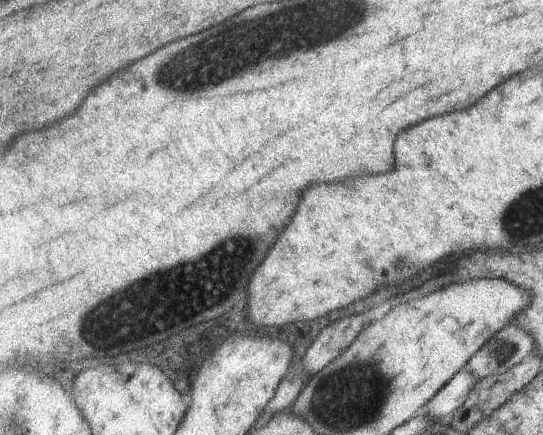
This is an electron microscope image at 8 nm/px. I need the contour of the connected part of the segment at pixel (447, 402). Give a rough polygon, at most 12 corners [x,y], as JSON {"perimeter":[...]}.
{"perimeter":[[461,369],[420,410],[445,418],[463,406],[477,378]]}

